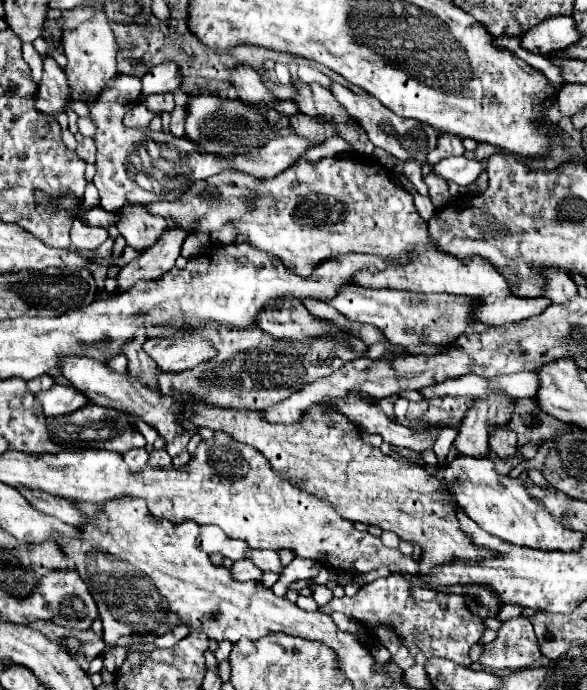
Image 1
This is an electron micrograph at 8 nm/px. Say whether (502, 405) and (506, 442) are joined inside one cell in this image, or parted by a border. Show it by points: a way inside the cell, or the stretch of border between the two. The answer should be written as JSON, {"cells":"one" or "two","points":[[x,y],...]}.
{"cells":"two","points":[[490,450],[490,432],[493,429],[508,426]]}

